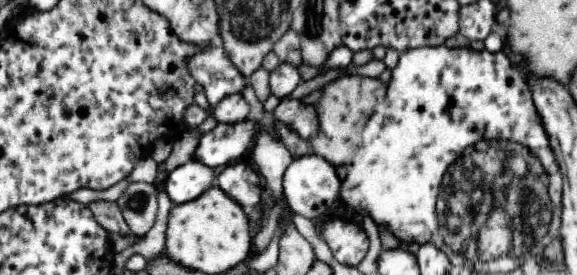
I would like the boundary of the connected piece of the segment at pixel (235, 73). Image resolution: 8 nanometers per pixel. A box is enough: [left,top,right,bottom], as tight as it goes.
[185,38,249,110]

